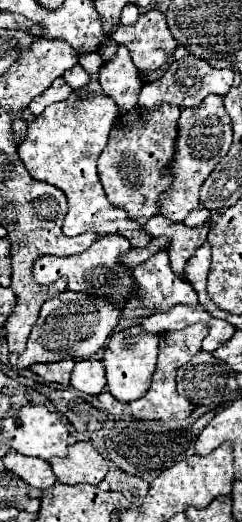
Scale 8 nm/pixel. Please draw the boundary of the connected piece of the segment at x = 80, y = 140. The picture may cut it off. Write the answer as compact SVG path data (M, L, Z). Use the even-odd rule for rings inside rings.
M94 51L80 55L78 63L90 73L92 83L72 91L68 99L46 107L44 113L38 115L32 125L28 125L24 143L18 147L18 155L34 179L46 181L66 193L70 209L62 225L64 235L80 235L88 229L94 229L99 236L104 236L114 231L124 235L132 248L144 248L152 241L152 237L144 233L144 229L134 219L130 219L124 209L108 201L96 173L96 159L106 147L108 133L118 117L116 103L112 103L112 99L108 99L96 83L96 75L104 61L100 53Z

